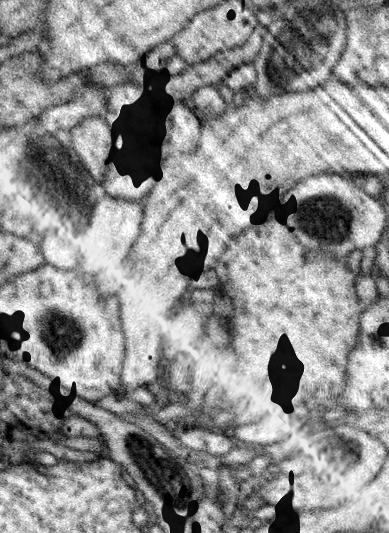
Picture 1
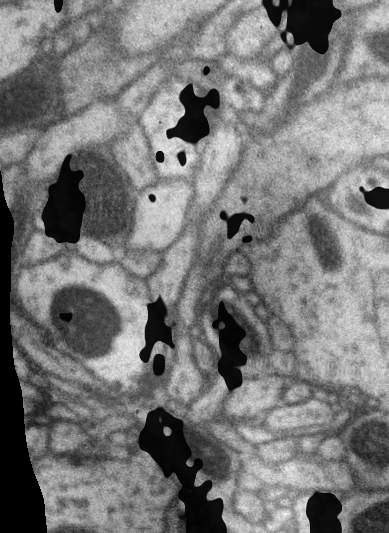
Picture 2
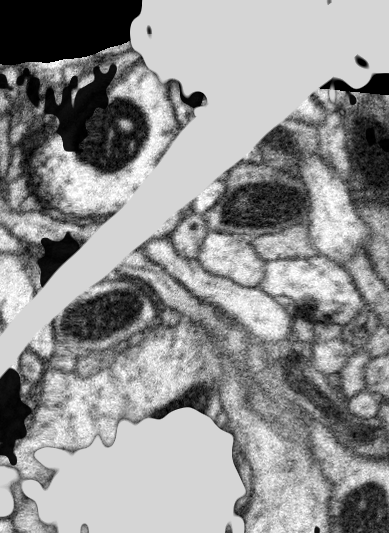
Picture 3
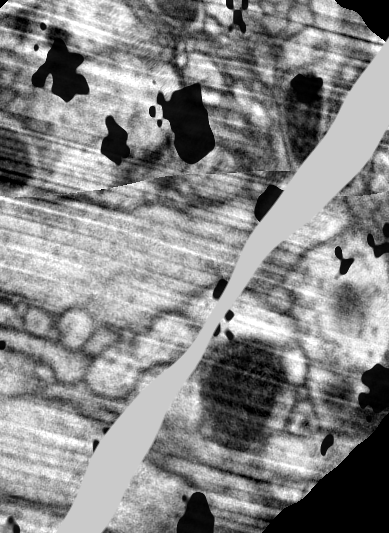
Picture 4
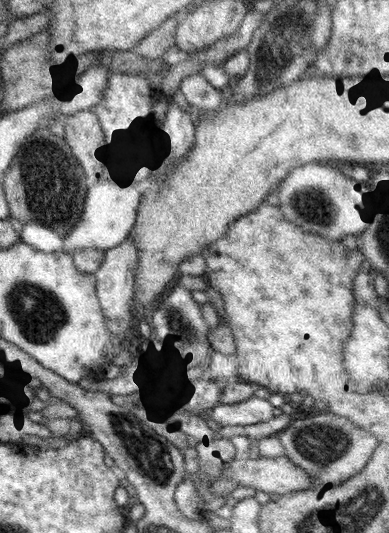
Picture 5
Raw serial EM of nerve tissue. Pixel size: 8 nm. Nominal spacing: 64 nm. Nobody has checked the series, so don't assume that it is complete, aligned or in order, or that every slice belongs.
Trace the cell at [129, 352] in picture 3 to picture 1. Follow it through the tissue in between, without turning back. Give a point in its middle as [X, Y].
[298, 313]

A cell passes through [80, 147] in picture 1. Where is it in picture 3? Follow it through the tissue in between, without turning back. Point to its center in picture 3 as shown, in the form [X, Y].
[288, 244]

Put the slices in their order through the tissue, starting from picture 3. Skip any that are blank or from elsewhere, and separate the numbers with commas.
3, 2, 5, 1, 4

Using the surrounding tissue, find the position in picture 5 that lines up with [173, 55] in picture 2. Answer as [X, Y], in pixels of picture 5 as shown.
[132, 49]

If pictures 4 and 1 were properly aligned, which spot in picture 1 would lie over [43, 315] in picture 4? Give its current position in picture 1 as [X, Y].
[208, 107]

